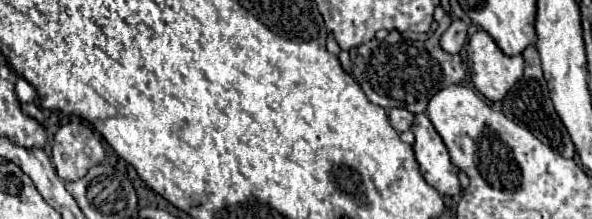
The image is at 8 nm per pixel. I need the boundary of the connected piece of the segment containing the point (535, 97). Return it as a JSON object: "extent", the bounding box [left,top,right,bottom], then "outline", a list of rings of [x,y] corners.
{"extent":[502,46,576,158],"outline":[[[528,46],[522,56],[524,56],[524,76],[516,84],[516,88],[512,92],[508,92],[508,96],[504,98],[502,112],[506,114],[506,118],[510,118],[518,126],[530,130],[540,142],[544,142],[546,146],[550,146],[552,150],[556,150],[564,158],[574,158],[576,156],[574,144],[572,144],[564,124],[560,122],[560,118],[558,118],[558,114],[556,114],[556,110],[552,106],[552,100],[548,96],[548,88],[546,88],[546,80],[542,76],[542,68],[540,68],[540,58],[538,58],[536,46]]]}

